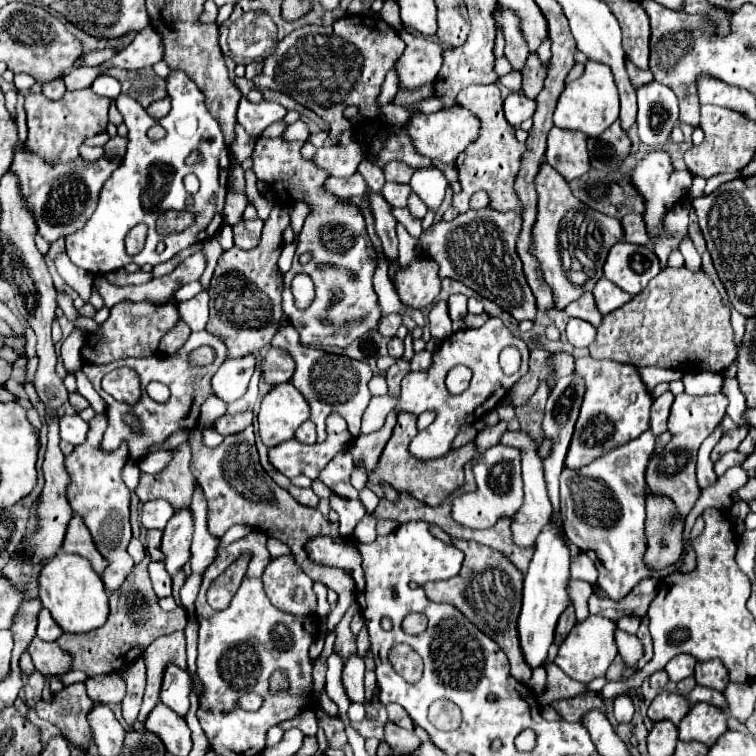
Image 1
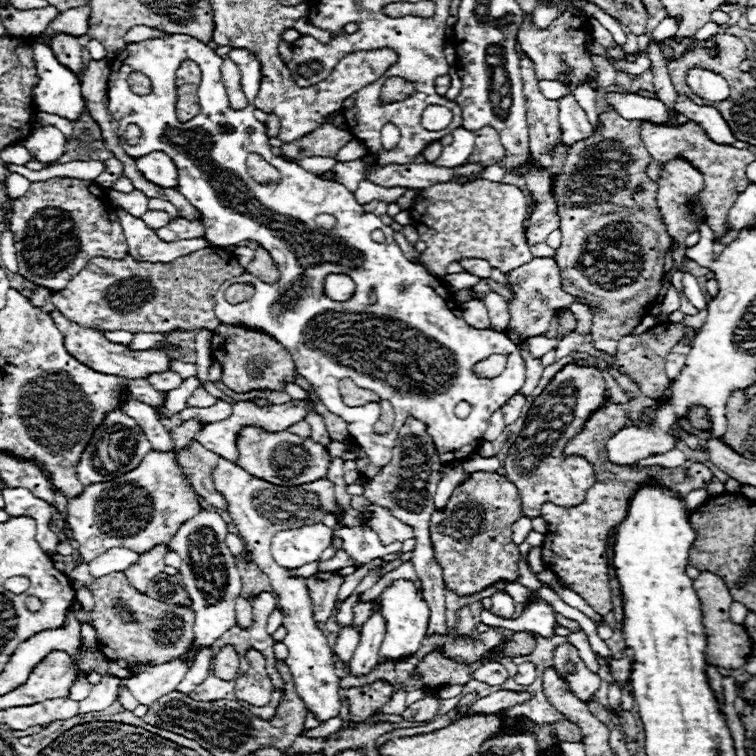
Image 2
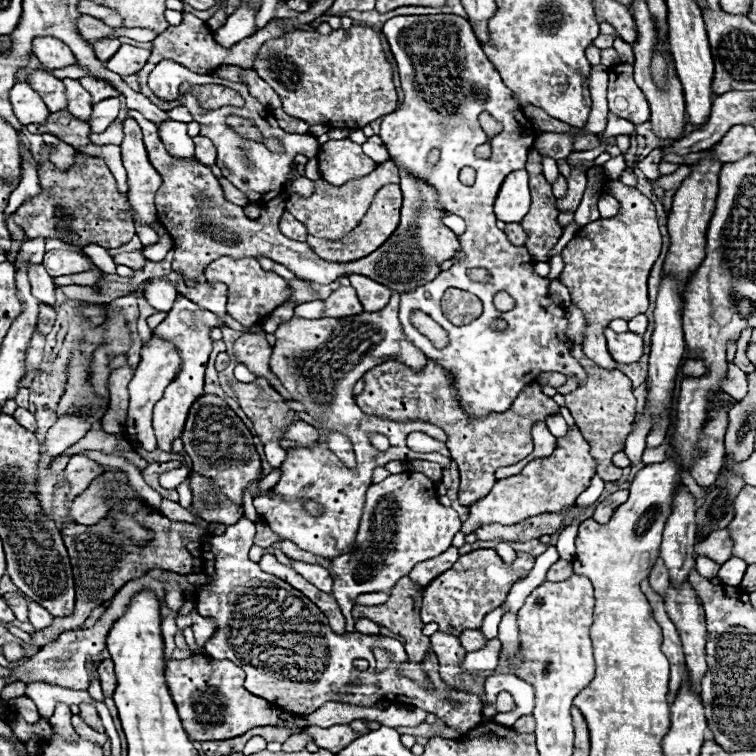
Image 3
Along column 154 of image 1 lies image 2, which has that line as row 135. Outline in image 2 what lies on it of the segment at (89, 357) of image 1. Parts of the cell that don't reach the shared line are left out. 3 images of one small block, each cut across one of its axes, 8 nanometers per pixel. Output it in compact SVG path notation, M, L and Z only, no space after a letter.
M322 124L314 132L282 146L282 154L290 158L306 158L306 156L328 156L334 158L336 152L350 142L354 136L350 130L340 130L332 124Z

